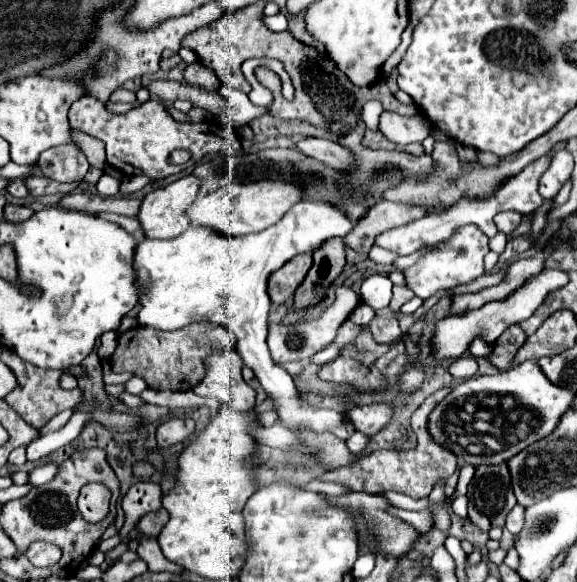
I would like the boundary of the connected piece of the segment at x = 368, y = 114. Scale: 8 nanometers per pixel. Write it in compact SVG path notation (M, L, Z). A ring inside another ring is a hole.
M372 100L364 106L362 110L362 120L366 124L368 130L378 130L378 122L380 122L380 112L384 112L382 104L378 100Z

